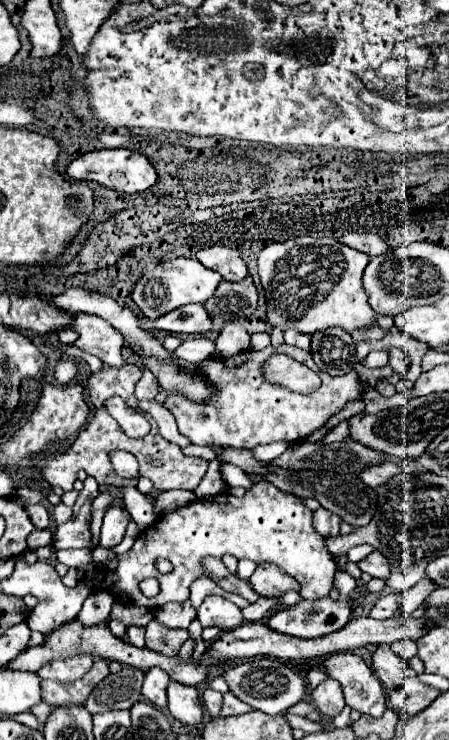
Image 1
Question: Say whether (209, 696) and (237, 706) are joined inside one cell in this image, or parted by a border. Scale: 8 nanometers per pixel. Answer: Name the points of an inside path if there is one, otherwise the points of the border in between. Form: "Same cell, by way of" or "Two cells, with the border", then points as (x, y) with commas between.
Two cells, with the border (219, 717), (220, 710), (223, 704), (223, 695)

